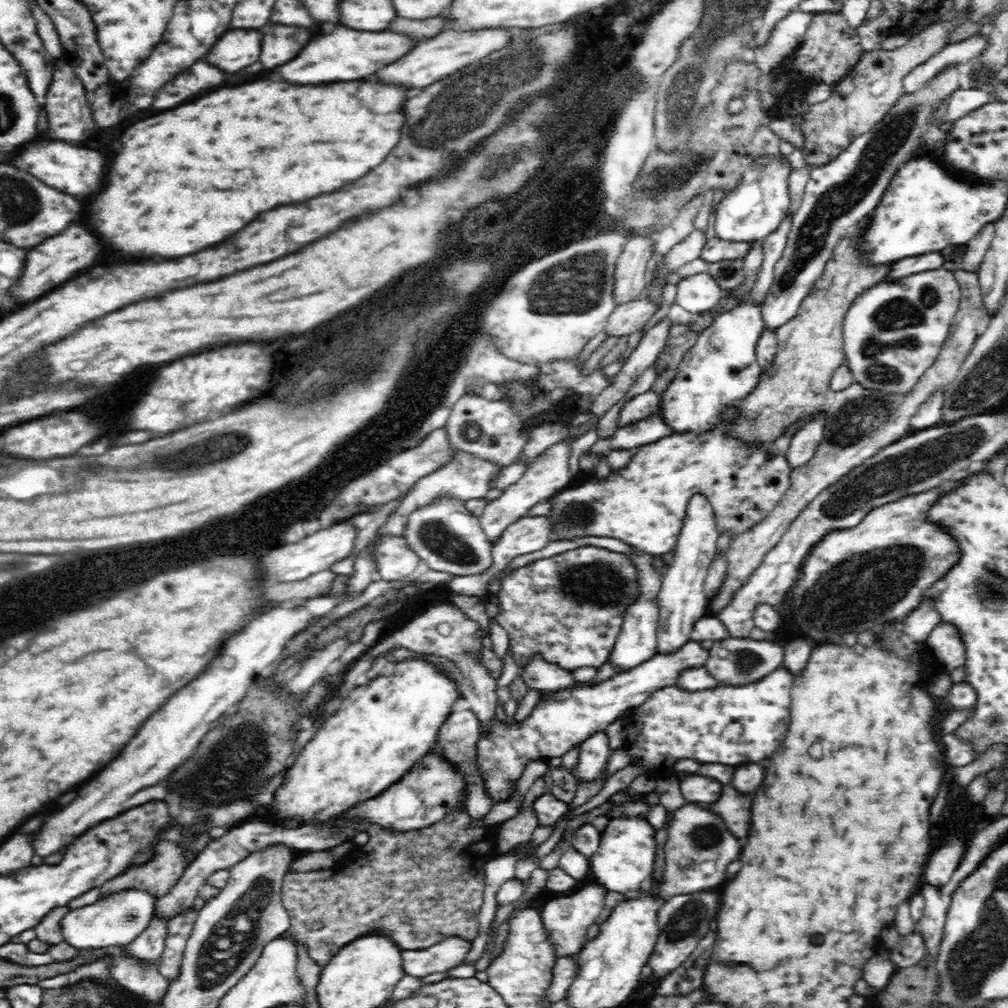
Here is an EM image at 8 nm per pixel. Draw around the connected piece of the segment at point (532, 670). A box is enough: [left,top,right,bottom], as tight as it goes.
[522,655,576,692]

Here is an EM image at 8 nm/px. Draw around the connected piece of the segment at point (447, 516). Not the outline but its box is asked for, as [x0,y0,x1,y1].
[404,496,493,576]

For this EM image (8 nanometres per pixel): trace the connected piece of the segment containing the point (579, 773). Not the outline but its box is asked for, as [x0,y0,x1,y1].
[571,731,610,782]

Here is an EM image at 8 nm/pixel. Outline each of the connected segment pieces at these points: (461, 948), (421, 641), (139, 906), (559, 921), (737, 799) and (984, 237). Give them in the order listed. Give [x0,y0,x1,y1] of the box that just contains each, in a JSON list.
[[401,936,471,978],[359,599,498,732],[61,889,156,950],[541,882,610,957],[710,784,752,838],[943,224,995,273]]

